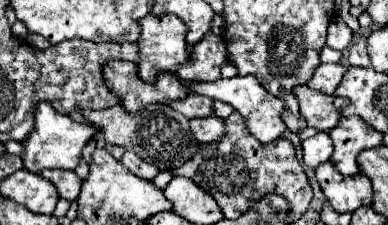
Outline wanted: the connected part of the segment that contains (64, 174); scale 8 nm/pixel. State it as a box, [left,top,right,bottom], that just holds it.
[40,169,80,201]

